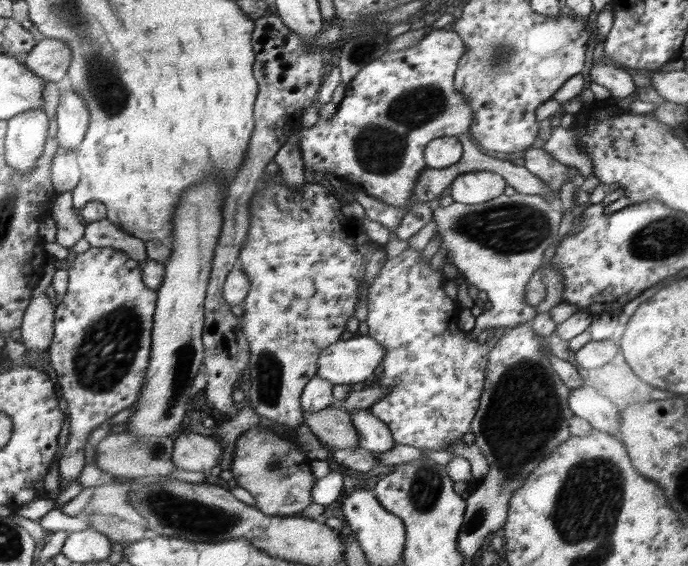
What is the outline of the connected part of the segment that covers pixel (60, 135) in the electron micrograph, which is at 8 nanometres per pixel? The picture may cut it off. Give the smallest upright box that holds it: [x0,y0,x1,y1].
[54,90,89,149]

